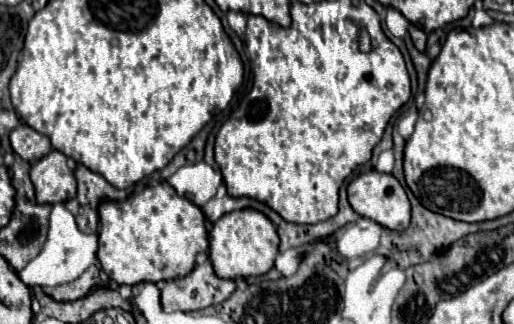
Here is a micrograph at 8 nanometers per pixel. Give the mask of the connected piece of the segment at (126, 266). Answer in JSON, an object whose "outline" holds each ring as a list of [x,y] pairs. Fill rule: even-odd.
{"outline":[[[166,181],[147,185],[125,201],[104,201],[100,205],[98,259],[104,275],[116,285],[142,281],[168,281],[184,277],[194,269],[196,255],[208,249],[204,213],[192,201],[176,195]]]}

